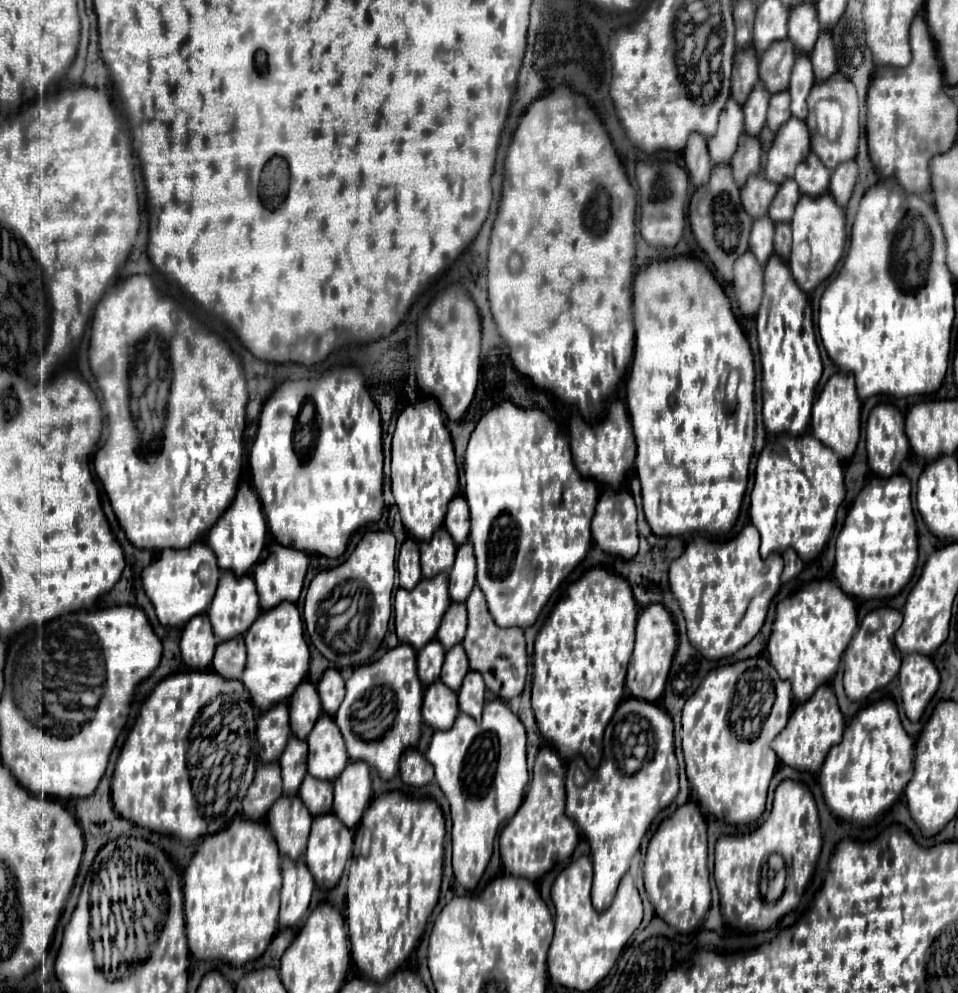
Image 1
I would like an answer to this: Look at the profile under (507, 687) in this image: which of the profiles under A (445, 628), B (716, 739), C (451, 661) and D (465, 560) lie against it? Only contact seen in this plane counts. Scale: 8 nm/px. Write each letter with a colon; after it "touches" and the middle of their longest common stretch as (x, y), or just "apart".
A: touches (466, 622)
B: apart
C: touches (466, 655)
D: touches (469, 592)

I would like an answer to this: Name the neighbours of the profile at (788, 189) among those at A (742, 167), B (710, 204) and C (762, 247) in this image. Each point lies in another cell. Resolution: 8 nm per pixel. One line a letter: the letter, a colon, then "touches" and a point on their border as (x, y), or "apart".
A: apart
B: apart
C: touches (771, 218)

